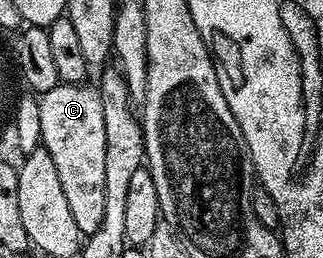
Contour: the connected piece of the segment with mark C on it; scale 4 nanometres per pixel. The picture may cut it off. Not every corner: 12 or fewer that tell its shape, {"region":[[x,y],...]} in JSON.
{"region":[[94,85],[41,96],[42,145],[81,231],[105,208],[87,200],[87,130],[105,118]]}

